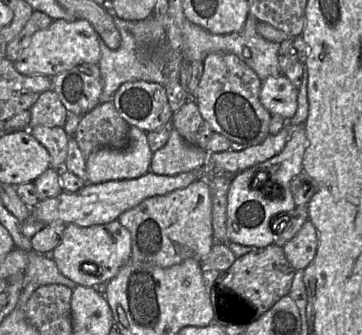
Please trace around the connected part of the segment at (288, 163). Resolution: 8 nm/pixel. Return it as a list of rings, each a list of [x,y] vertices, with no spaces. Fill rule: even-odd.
[[[304,125],[294,126],[289,140],[279,154],[234,175],[229,187],[227,198],[226,226],[228,239],[231,243],[254,248],[264,248],[275,243],[277,235],[273,230],[273,222],[275,223],[278,217],[284,215],[288,217],[288,214],[297,207],[291,191],[291,182],[295,177],[303,172],[302,161],[307,146],[308,140]],[[273,185],[278,189],[278,194],[276,196],[271,195],[271,186]]]

